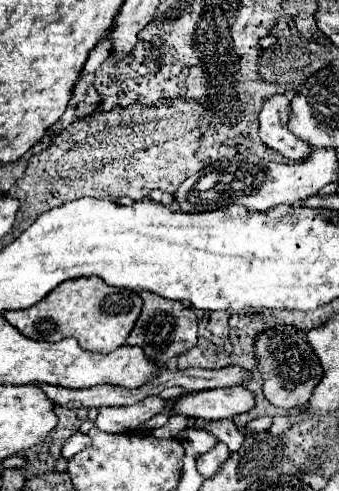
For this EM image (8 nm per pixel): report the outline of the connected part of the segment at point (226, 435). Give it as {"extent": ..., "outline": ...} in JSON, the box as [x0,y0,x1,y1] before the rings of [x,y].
{"extent":[193,420,245,452],"outline":[[[193,420],[193,426],[209,432],[219,442],[225,442],[231,452],[237,452],[239,446],[243,444],[243,438],[245,438],[243,432],[233,424],[233,420],[223,420],[223,422],[217,422],[217,420],[215,422],[213,420],[209,420],[209,422],[205,422],[205,420]]]}

